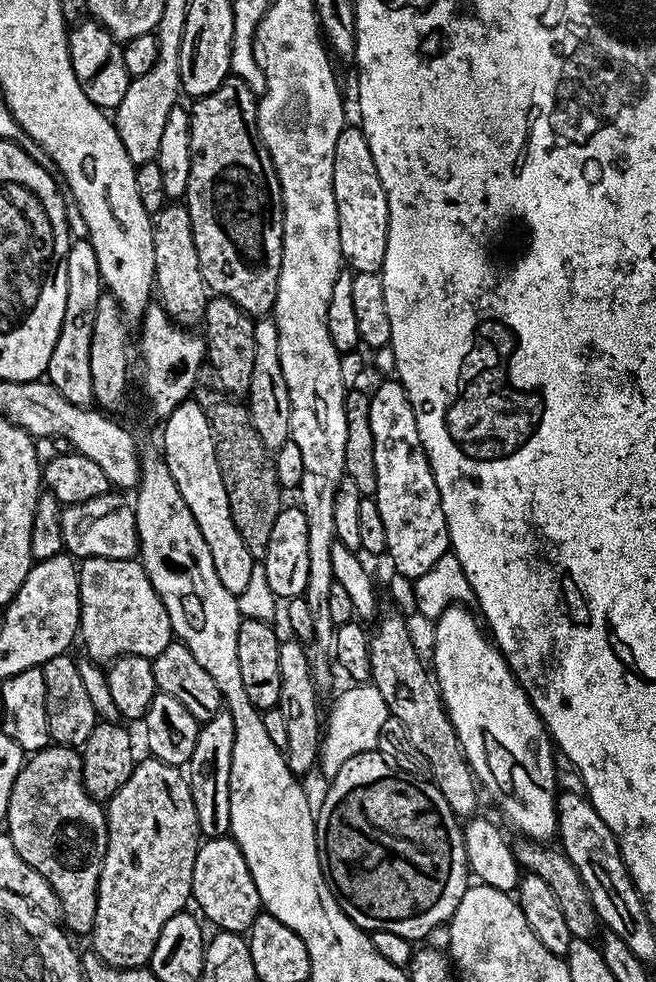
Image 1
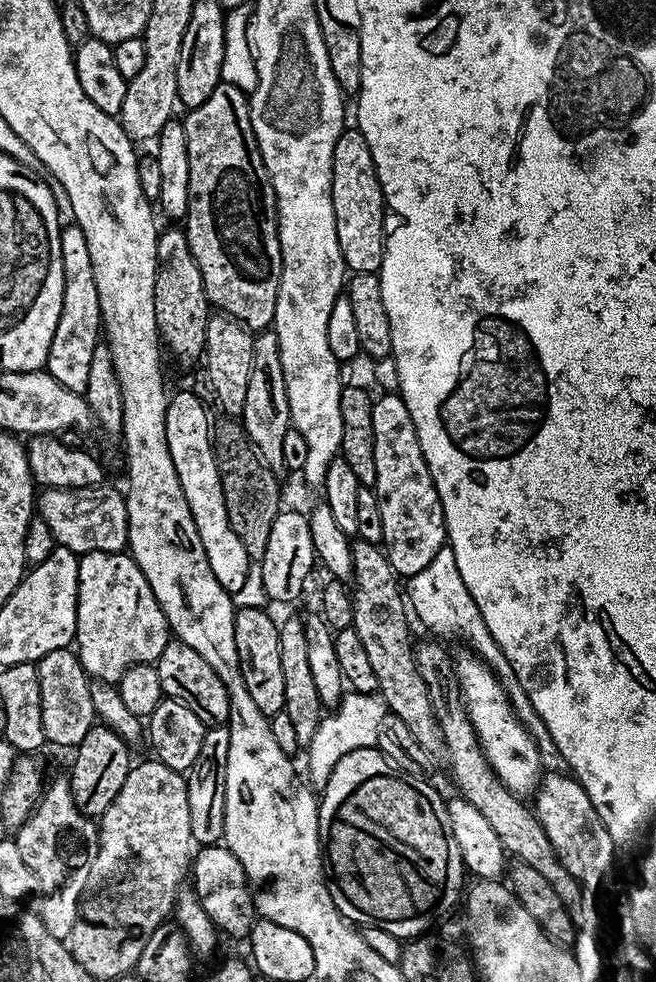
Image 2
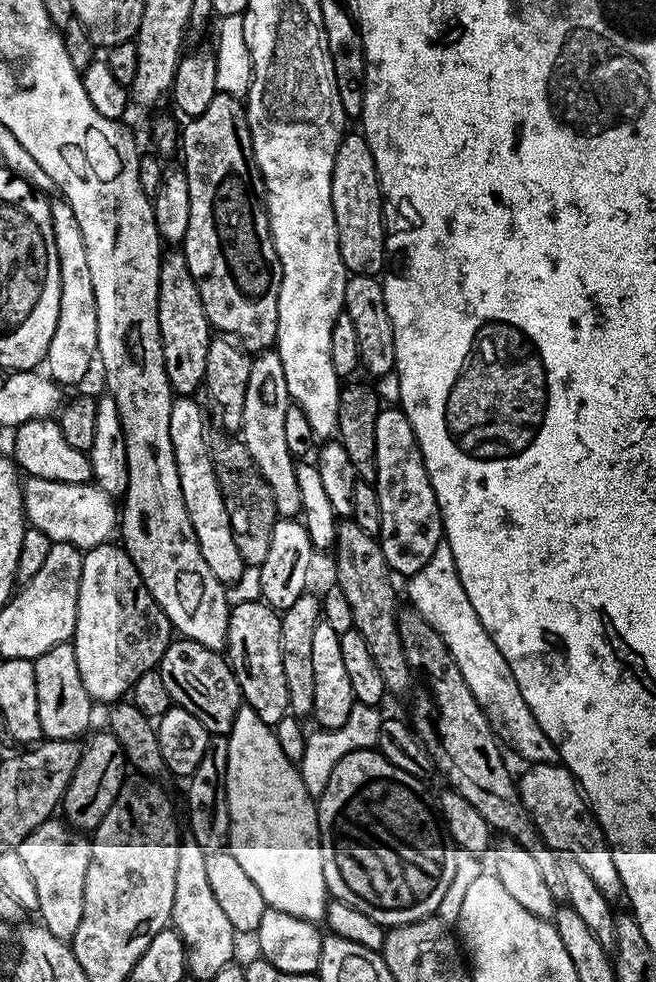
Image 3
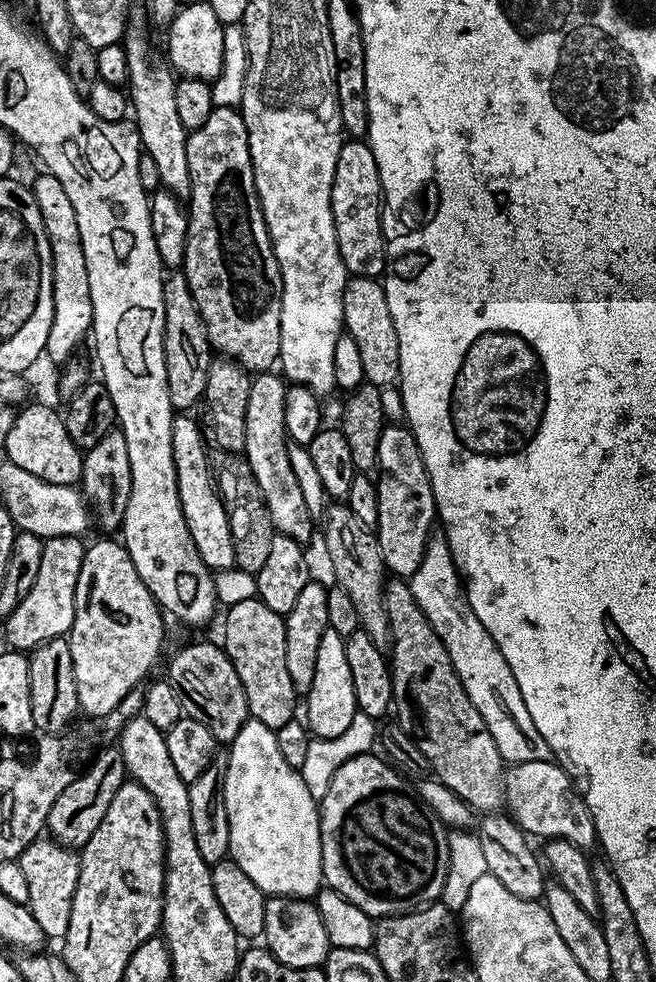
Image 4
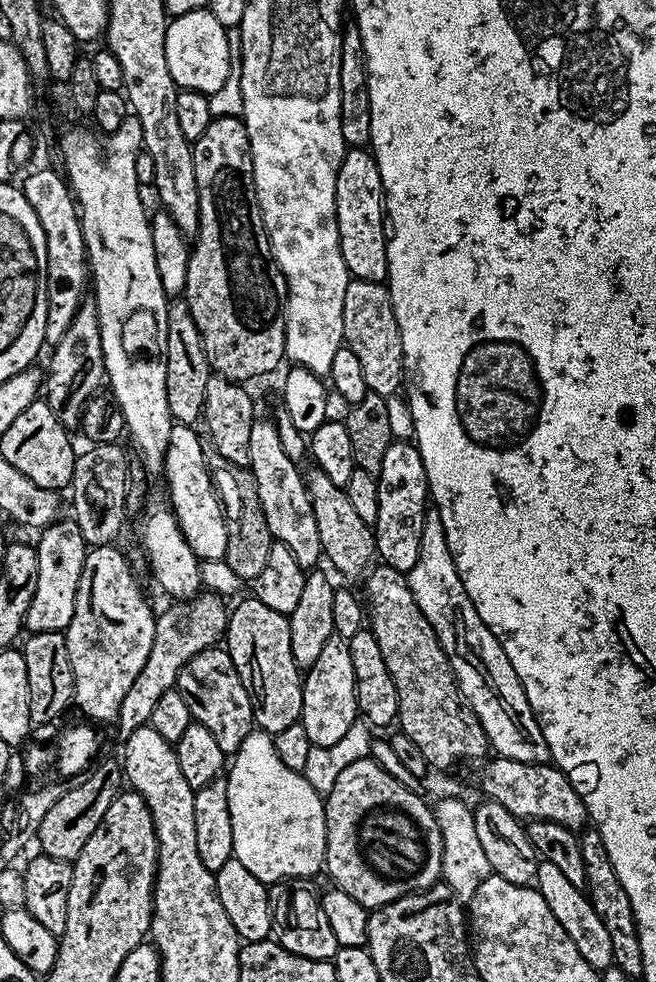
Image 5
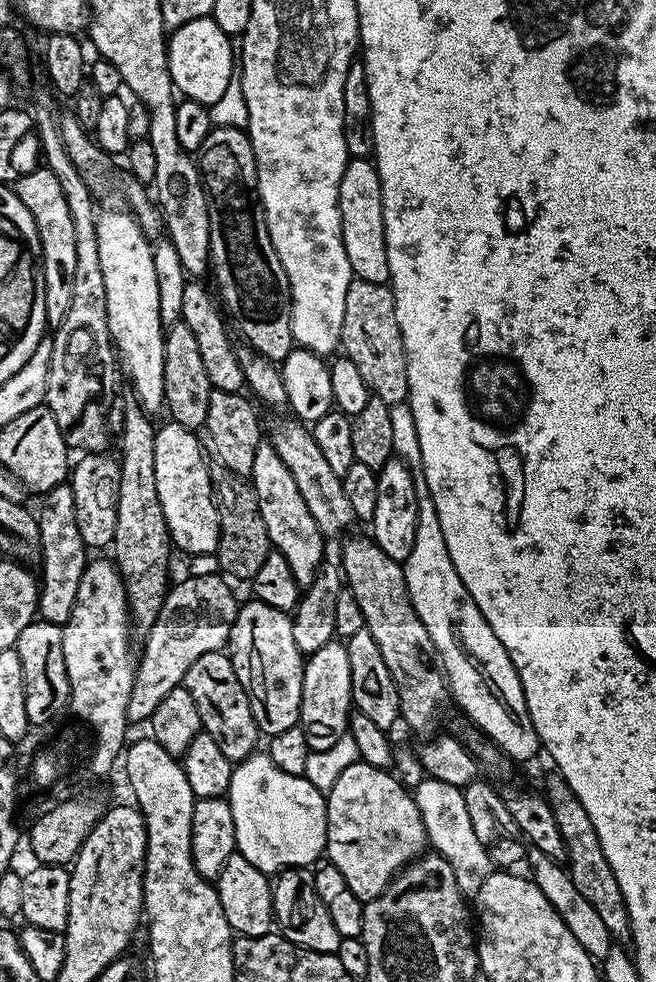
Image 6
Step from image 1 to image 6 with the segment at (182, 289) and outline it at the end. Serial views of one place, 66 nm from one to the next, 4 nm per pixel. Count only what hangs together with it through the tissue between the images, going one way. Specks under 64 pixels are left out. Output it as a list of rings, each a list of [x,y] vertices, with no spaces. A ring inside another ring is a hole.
[[[177,322],[171,325],[164,337],[164,408],[172,415],[169,416],[171,423],[193,430],[204,428],[213,390],[210,378],[206,378],[206,366],[202,362],[204,351],[189,324]]]

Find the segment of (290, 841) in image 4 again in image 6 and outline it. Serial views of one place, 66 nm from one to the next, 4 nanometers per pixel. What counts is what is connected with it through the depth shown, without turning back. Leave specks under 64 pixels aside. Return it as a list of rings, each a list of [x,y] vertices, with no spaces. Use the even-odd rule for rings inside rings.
[[[253,754],[233,767],[226,799],[234,814],[236,851],[243,854],[250,866],[258,866],[258,870],[272,874],[289,866],[315,865],[315,860],[325,855],[328,843],[328,806],[325,793],[319,792],[304,775],[295,776],[278,770],[278,766],[274,766],[267,754]]]

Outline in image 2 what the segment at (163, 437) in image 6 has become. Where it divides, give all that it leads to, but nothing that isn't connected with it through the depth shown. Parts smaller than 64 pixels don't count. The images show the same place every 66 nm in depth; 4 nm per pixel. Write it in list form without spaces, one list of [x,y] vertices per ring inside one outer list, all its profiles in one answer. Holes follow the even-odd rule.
[[[173,391],[168,398],[166,410],[166,446],[170,446],[170,458],[174,458],[174,470],[178,470],[178,482],[182,482],[182,494],[186,494],[186,502],[190,506],[190,514],[194,518],[194,526],[198,526],[198,538],[202,538],[202,550],[206,550],[206,562],[210,562],[210,570],[214,570],[214,578],[218,578],[218,586],[229,594],[236,592],[246,582],[249,558],[246,546],[242,546],[238,534],[230,530],[230,518],[226,514],[226,502],[222,494],[220,471],[212,449],[212,429],[208,412],[204,409],[205,401],[195,391]]]

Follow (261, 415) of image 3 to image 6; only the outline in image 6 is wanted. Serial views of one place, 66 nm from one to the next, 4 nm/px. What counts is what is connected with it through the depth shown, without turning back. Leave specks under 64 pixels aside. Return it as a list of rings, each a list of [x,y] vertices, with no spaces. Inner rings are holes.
[[[271,442],[260,443],[258,451],[254,453],[254,470],[250,483],[256,492],[258,510],[262,510],[262,522],[266,522],[273,549],[284,555],[300,589],[308,588],[310,582],[314,582],[316,571],[325,563],[326,537],[318,530],[318,522],[314,522],[290,470],[286,470],[286,462],[278,458],[278,450],[274,450]]]

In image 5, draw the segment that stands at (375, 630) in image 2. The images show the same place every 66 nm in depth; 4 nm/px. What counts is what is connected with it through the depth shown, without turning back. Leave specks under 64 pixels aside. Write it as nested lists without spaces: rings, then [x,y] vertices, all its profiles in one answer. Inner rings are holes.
[[[312,466],[309,469],[306,472],[308,497],[314,506],[314,522],[318,522],[318,538],[323,559],[329,560],[346,579],[359,581],[377,559],[373,525],[362,522],[362,517],[354,510],[350,498],[346,498],[343,488],[334,486],[334,482],[330,482],[330,478],[326,478],[320,468]]]

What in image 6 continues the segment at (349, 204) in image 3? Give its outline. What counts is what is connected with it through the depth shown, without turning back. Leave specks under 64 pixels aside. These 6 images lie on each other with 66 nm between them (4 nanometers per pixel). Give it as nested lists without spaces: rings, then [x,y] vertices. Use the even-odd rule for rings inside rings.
[[[349,159],[342,174],[342,182],[338,186],[338,210],[342,226],[342,246],[346,246],[346,258],[350,262],[353,277],[375,284],[388,284],[390,262],[386,254],[382,182],[371,159]]]

